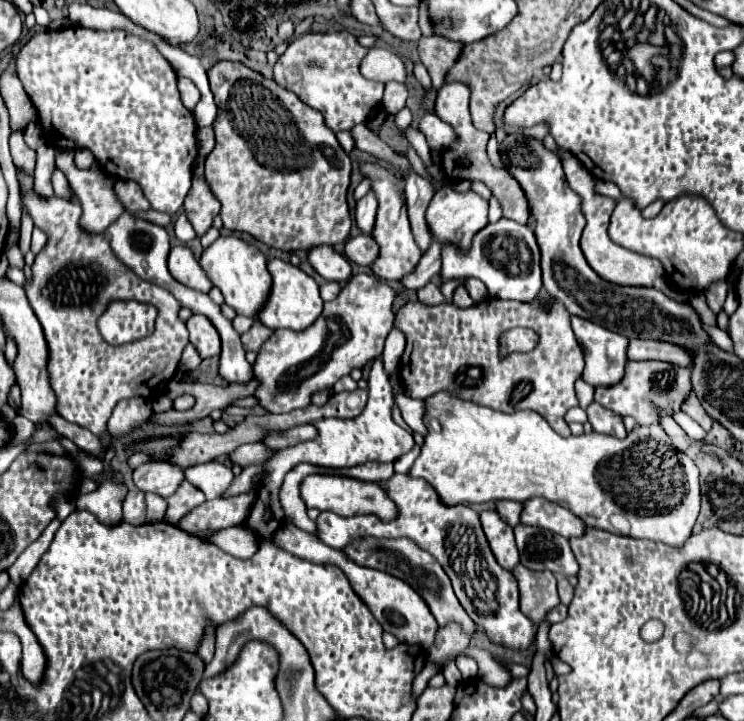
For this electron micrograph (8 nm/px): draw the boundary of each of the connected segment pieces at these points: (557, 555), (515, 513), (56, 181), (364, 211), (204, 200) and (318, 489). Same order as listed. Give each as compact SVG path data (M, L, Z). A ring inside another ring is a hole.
M525 524L515 528L515 538L521 564L529 570L551 570L553 574L577 576L579 566L567 538Z
M497 502L497 512L509 526L517 526L521 522L521 502Z
M55 170L55 174L53 174L53 188L55 188L57 196L75 200L75 194L71 194L73 190L71 190L71 186L69 186L69 182L67 182L67 178L65 178L65 174L61 170Z
M369 192L365 198L357 202L355 210L355 222L363 234L371 234L375 228L375 216L377 216L377 198L373 192Z
M195 178L189 190L189 198L185 198L185 214L197 236L203 236L213 226L213 218L219 216L219 212L221 202L217 202L217 198L211 194L207 182Z
M309 474L307 478L303 478L299 490L301 490L301 498L307 504L307 508L331 510L339 516L377 514L381 520L389 520L397 512L395 504L385 496L385 492L375 482L363 482L363 480L337 476L337 474Z

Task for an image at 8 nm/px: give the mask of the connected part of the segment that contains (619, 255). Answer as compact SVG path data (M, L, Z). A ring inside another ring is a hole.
M569 158L567 162L563 162L563 170L565 170L565 178L569 182L569 186L581 196L581 208L583 208L583 214L587 218L587 226L583 230L583 236L581 236L581 250L589 262L589 266L605 280L609 282L615 282L615 284L623 284L623 286L653 286L657 290L663 290L665 294L677 298L677 300L685 300L687 296L679 294L679 292L673 292L669 288L669 284L665 282L665 270L661 266L661 262L657 262L655 258L649 258L649 256L641 256L637 252L631 252L623 246L617 246L609 234L607 234L607 224L609 224L609 218L611 218L611 212L613 212L613 206L615 206L615 200L613 198L607 198L607 196L599 196L595 194L593 186L595 186L595 178L593 174L589 174L589 170L585 170L585 166L581 166L581 162L577 162L577 158Z

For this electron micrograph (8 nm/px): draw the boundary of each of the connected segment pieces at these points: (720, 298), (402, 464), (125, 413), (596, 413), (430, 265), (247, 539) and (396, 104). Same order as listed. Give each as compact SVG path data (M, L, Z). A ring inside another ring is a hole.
M715 282L711 284L707 290L705 290L705 296L707 296L707 304L709 308L719 314L723 312L723 304L725 304L725 298L727 298L727 282Z
M415 446L413 450L409 450L409 454L405 454L405 456L401 456L401 458L397 458L397 462L395 462L395 472L409 472L411 470L411 466L413 466L413 462L417 460L417 454L419 454L421 450L419 450L419 446Z
M129 398L129 400L121 400L115 410L113 416L109 420L109 432L115 438L125 436L127 432L131 432L133 428L137 428L145 418L149 418L153 414L151 404L145 398Z
M591 402L587 406L587 416L589 416L589 422L591 422L591 426L593 426L595 432L617 436L617 438L625 438L627 436L621 416L605 410L601 404Z
M433 244L419 260L419 264L415 266L413 274L405 274L401 278L401 284L405 290L419 290L425 284L429 284L437 274L441 272L441 244Z
M239 526L219 530L213 536L213 544L235 558L251 558L259 548L259 540L251 534L247 534L245 530L241 530Z
M387 82L385 84L385 94L383 94L383 108L389 114L397 114L407 100L407 86L401 82Z

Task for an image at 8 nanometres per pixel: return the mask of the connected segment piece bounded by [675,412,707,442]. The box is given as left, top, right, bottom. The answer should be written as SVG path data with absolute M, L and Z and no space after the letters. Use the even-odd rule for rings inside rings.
M679 412L679 414L675 414L675 420L677 420L677 424L679 424L679 426L681 426L693 440L697 440L697 442L703 442L703 440L705 440L707 432L703 432L701 426L697 426L687 414Z

